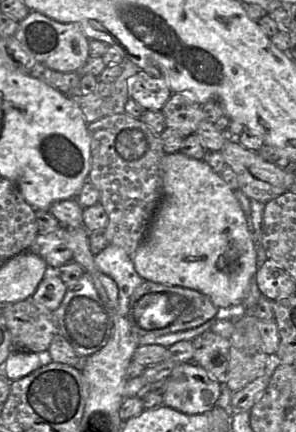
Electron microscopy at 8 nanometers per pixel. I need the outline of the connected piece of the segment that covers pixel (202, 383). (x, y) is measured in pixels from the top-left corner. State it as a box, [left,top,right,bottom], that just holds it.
[163,362,222,415]

